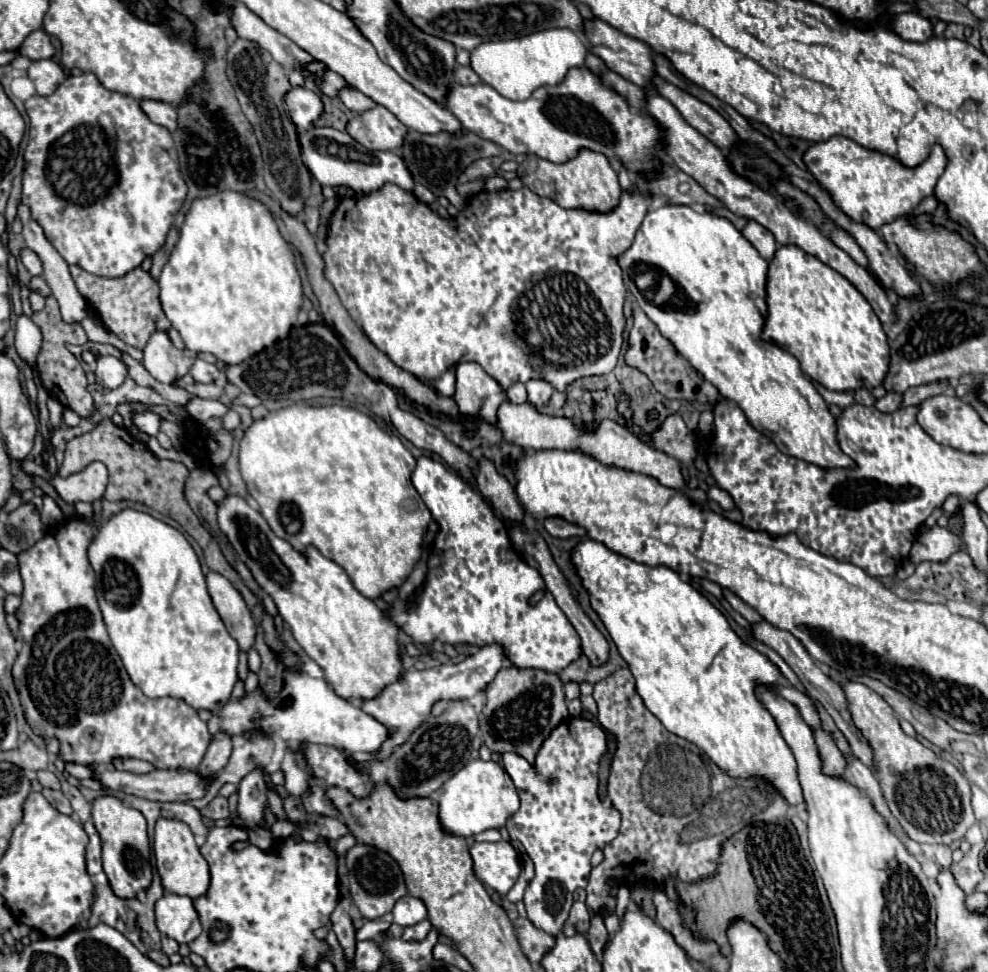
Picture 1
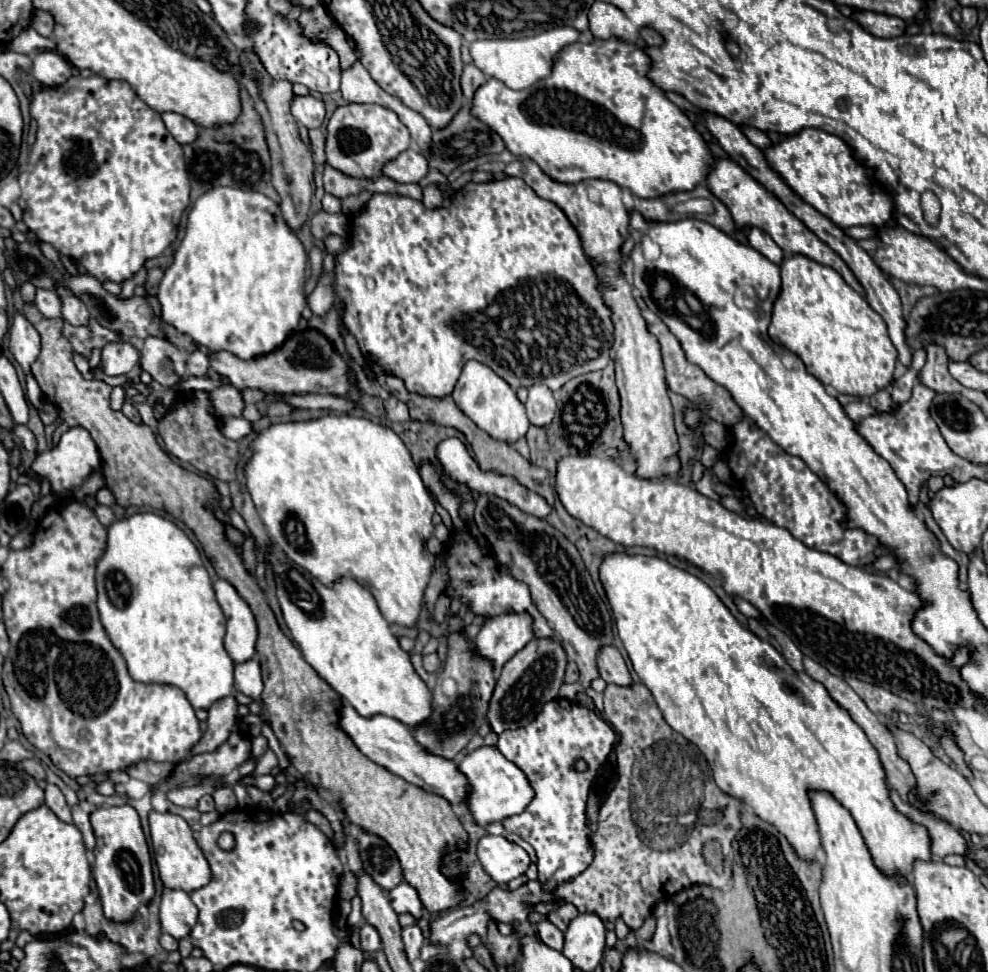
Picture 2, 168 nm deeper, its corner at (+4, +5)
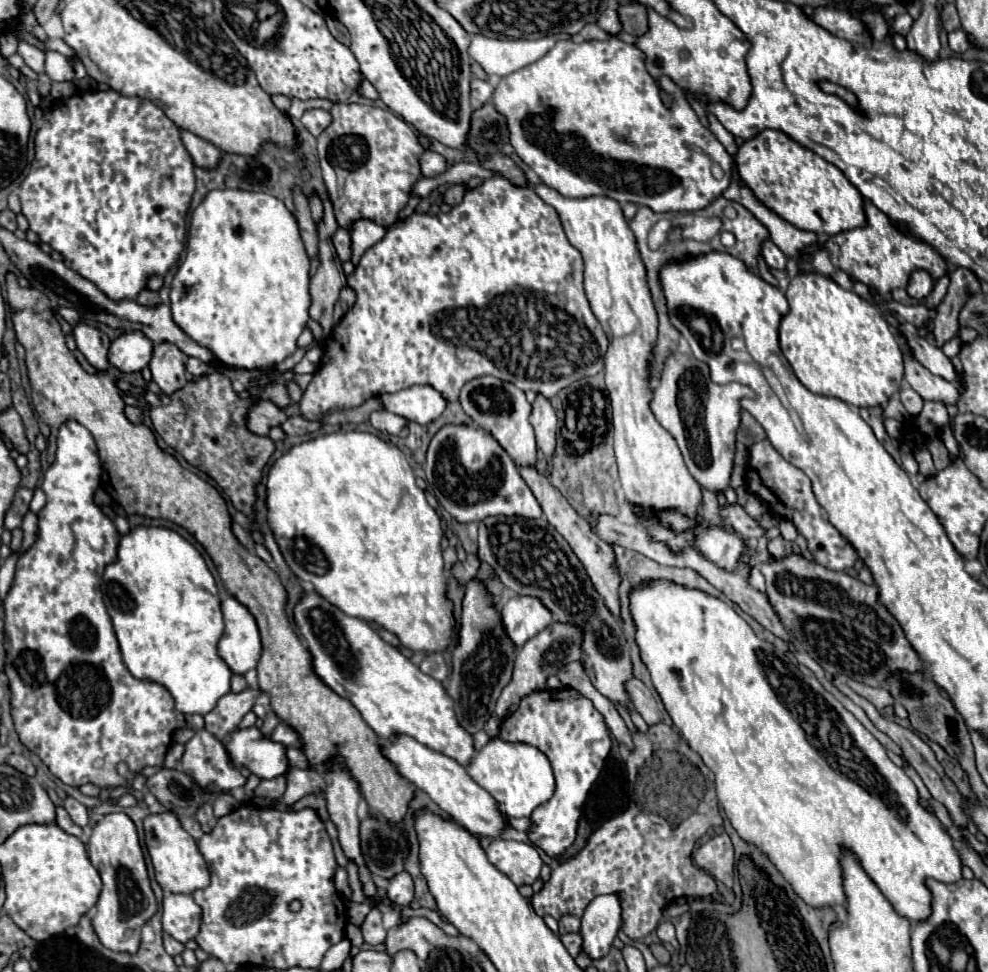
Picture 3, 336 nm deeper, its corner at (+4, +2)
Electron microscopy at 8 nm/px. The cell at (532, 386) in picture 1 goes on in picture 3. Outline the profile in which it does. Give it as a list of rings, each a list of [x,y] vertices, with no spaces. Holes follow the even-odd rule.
[[[537,395],[533,403],[533,413],[531,413],[531,425],[535,427],[537,435],[537,445],[543,451],[545,459],[551,459],[551,453],[555,453],[555,431],[557,431],[557,415],[547,399]]]

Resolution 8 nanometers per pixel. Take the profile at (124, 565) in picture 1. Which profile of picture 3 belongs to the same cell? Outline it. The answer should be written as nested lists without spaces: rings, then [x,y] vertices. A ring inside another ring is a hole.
[[[165,527],[131,529],[119,543],[117,561],[107,565],[103,573],[101,591],[115,627],[123,663],[133,677],[163,685],[175,699],[175,709],[179,709],[183,715],[205,715],[217,705],[219,697],[229,693],[233,673],[217,655],[217,643],[223,635],[223,615],[215,579],[201,553],[179,533]]]

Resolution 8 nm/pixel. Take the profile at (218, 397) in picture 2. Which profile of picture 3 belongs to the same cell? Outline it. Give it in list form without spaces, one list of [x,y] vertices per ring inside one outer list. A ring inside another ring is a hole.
[[[259,401],[259,405],[255,405],[247,415],[247,427],[253,433],[263,437],[269,435],[271,427],[279,427],[285,421],[287,421],[287,415],[269,401]]]

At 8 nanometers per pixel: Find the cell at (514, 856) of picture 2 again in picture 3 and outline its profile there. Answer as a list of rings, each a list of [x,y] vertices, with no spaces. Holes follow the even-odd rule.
[[[493,839],[487,847],[487,857],[517,887],[533,885],[541,875],[543,859],[539,857],[539,853],[533,845],[505,841],[505,839]]]

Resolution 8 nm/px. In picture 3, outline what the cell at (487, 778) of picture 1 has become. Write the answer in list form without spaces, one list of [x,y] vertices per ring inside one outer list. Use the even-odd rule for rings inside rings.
[[[499,737],[491,739],[481,751],[475,753],[467,773],[497,799],[501,813],[507,817],[529,817],[533,809],[547,803],[555,791],[553,769],[545,753],[533,745],[509,743]]]

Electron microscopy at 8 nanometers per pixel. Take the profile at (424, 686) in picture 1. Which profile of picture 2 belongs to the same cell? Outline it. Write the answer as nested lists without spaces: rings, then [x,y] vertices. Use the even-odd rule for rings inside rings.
[[[507,612],[487,620],[471,648],[475,656],[491,660],[495,668],[501,668],[529,640],[533,640],[531,616]]]

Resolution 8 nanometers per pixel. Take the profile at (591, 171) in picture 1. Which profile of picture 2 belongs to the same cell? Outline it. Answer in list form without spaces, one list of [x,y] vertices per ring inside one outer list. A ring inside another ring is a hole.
[[[521,158],[505,168],[507,176],[521,178],[533,192],[545,200],[555,202],[571,224],[577,228],[587,256],[597,262],[597,274],[603,284],[605,304],[613,312],[615,324],[615,380],[621,394],[621,420],[625,426],[625,442],[631,444],[631,452],[637,464],[637,474],[643,478],[655,478],[663,474],[675,474],[679,470],[677,460],[677,434],[673,428],[673,410],[667,396],[665,372],[659,352],[659,342],[647,332],[645,320],[631,296],[631,286],[621,272],[619,248],[627,238],[629,214],[621,202],[621,188],[615,182],[591,178],[579,184],[563,184],[543,174],[537,162]]]

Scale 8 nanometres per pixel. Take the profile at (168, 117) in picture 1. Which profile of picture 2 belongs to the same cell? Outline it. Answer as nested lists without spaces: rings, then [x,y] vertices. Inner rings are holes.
[[[163,112],[161,118],[163,118],[163,124],[167,126],[167,130],[171,132],[171,136],[179,144],[189,144],[197,138],[197,124],[191,122],[189,118],[175,114],[175,112]]]

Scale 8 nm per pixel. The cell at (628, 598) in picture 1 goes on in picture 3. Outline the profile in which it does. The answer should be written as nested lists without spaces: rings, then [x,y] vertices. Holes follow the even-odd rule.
[[[653,581],[647,587],[639,587],[631,591],[631,613],[637,625],[637,645],[641,649],[641,657],[651,673],[651,681],[661,695],[661,701],[671,715],[675,727],[679,727],[683,739],[689,743],[693,751],[697,751],[703,759],[703,763],[715,773],[715,785],[717,785],[717,797],[719,803],[731,821],[737,835],[755,845],[759,851],[763,851],[769,861],[779,869],[783,879],[793,887],[793,891],[811,907],[837,907],[845,903],[843,893],[843,873],[841,873],[841,857],[845,851],[853,853],[859,861],[859,865],[865,869],[869,879],[879,887],[879,891],[885,895],[885,899],[893,905],[893,909],[905,917],[911,923],[921,923],[927,917],[931,917],[931,889],[925,885],[927,879],[935,879],[941,883],[955,883],[959,881],[963,863],[959,859],[959,853],[953,845],[953,839],[947,831],[947,827],[927,809],[921,805],[919,791],[915,783],[909,779],[909,775],[897,767],[889,757],[885,747],[829,693],[823,689],[823,685],[815,677],[805,677],[797,665],[787,659],[787,655],[779,649],[775,649],[765,639],[759,639],[753,629],[735,613],[733,607],[729,607],[725,601],[711,597],[697,589],[687,589],[683,585],[667,583],[667,581]]]

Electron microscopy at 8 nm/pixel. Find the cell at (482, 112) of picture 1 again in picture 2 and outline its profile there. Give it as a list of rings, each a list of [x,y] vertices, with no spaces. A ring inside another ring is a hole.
[[[615,38],[593,40],[591,44],[575,42],[559,54],[551,76],[535,82],[527,90],[515,92],[501,80],[489,78],[469,100],[471,116],[491,126],[515,156],[535,160],[553,180],[575,184],[587,178],[603,178],[629,188],[641,198],[693,190],[695,184],[703,182],[709,174],[713,154],[683,110],[669,102],[665,92],[645,78],[647,70],[649,56],[635,44],[619,42]]]

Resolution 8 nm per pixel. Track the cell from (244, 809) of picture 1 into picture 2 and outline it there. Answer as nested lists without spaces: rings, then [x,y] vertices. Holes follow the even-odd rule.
[[[257,736],[251,740],[251,758],[253,760],[259,760],[267,750],[267,740],[263,736]]]

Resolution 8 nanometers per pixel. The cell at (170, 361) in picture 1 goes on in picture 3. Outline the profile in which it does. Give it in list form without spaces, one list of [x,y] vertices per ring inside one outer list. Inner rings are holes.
[[[159,343],[153,347],[153,359],[149,363],[149,369],[151,369],[153,381],[161,387],[163,393],[171,395],[189,381],[185,371],[187,359],[189,357],[177,345]]]

